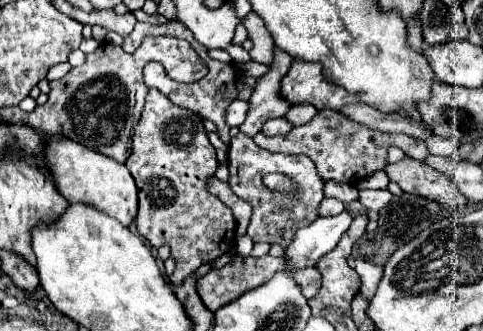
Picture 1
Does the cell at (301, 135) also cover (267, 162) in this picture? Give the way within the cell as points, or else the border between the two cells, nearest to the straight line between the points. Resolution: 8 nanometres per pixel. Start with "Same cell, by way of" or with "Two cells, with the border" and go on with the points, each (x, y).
Two cells, with the border (253, 138), (253, 141), (260, 148), (268, 150), (268, 152), (306, 155), (309, 157), (310, 162), (315, 163), (318, 176), (325, 183)

